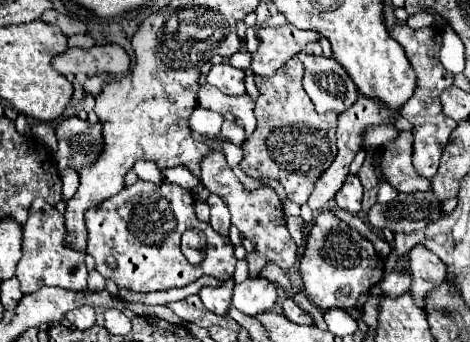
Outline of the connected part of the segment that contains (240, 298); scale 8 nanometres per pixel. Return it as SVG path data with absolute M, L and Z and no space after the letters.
M248 278L234 286L232 306L248 316L270 312L276 302L276 286L266 278Z

